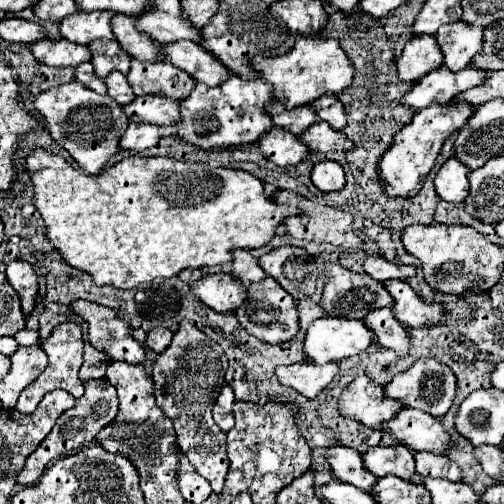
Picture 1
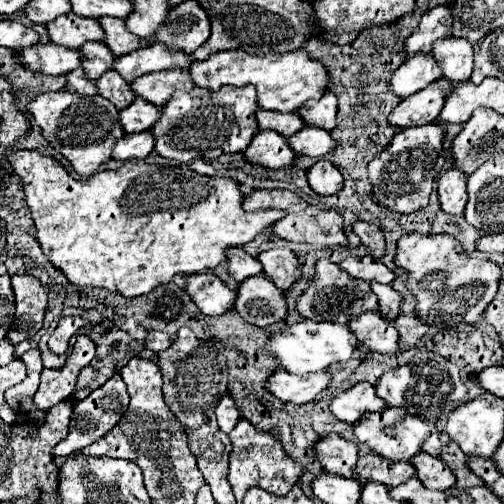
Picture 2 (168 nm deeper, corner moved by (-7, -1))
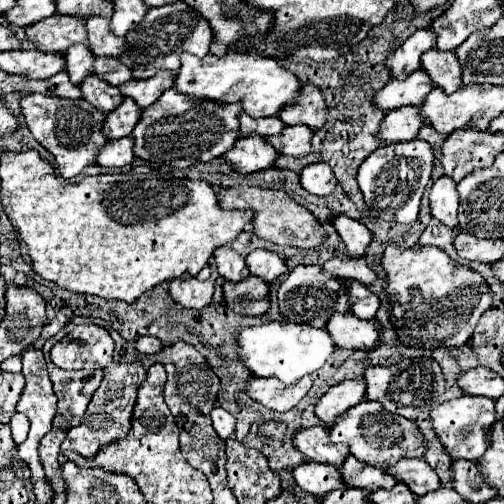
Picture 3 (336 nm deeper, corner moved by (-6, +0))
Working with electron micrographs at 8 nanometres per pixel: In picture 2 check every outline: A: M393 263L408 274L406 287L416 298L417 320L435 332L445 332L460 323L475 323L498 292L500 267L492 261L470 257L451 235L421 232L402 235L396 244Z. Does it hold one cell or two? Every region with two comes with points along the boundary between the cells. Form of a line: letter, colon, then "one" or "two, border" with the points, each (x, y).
A: one

